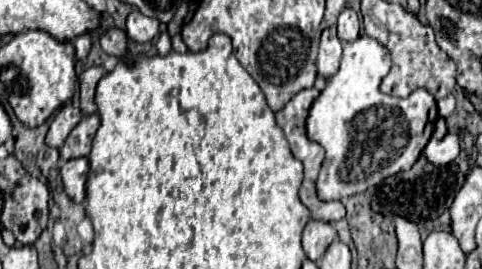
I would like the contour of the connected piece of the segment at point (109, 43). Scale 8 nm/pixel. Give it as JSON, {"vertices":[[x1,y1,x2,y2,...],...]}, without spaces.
{"vertices":[[111,28,111,30,107,30,107,32,101,34,99,42,101,42,103,52,107,52,107,54,113,54,117,58,125,58,127,56,125,54,127,52,127,36,125,36,123,30]]}

